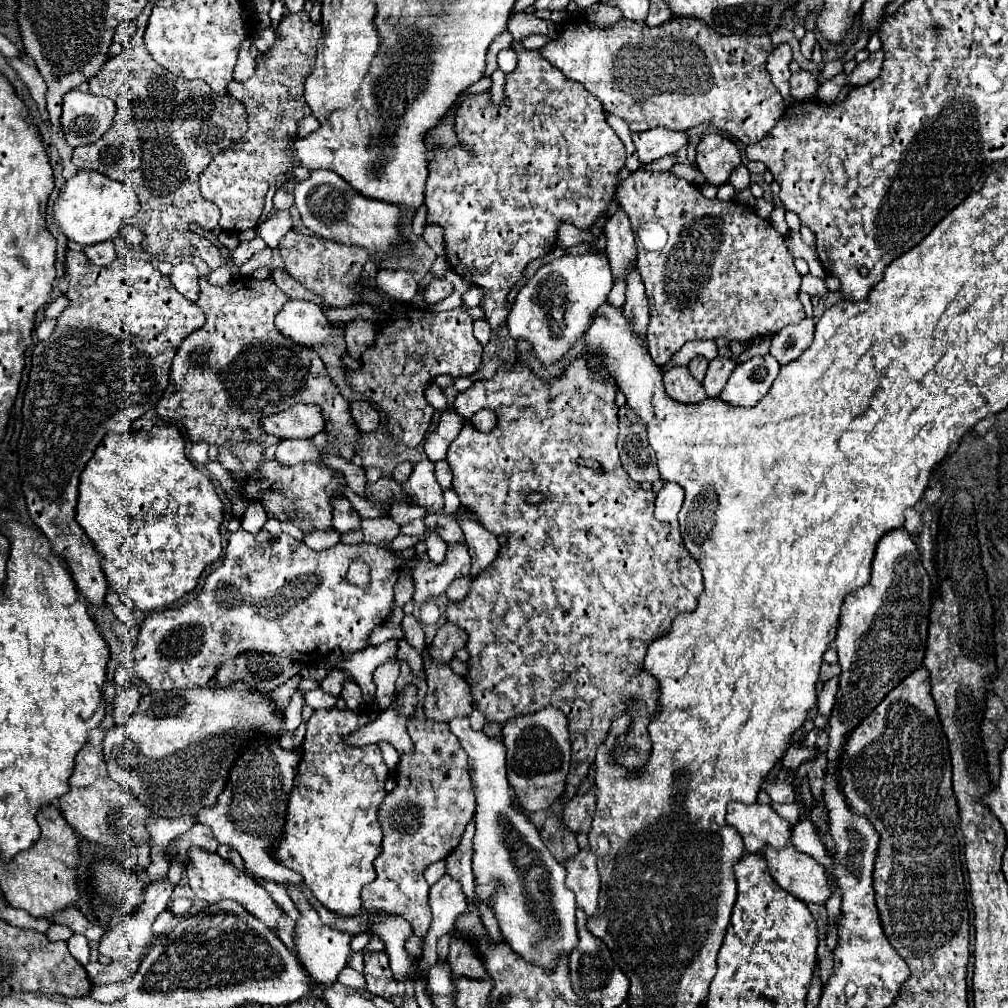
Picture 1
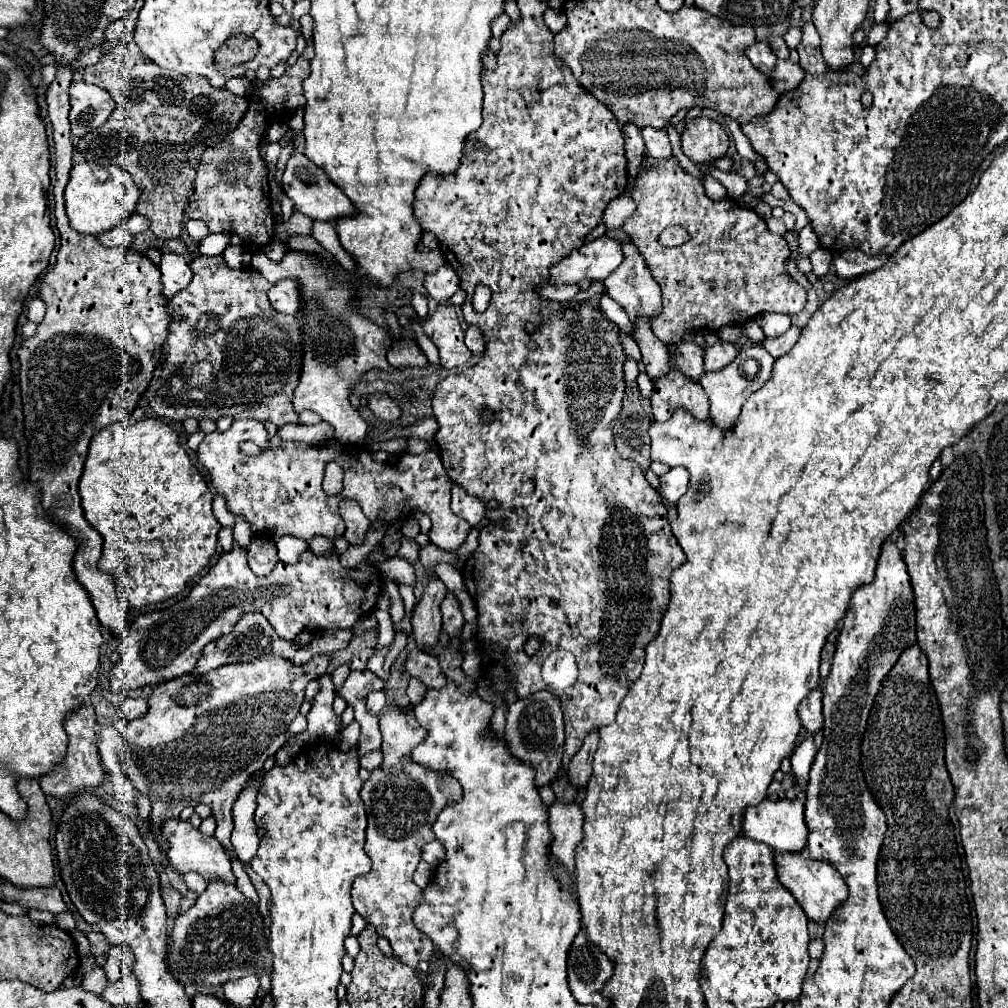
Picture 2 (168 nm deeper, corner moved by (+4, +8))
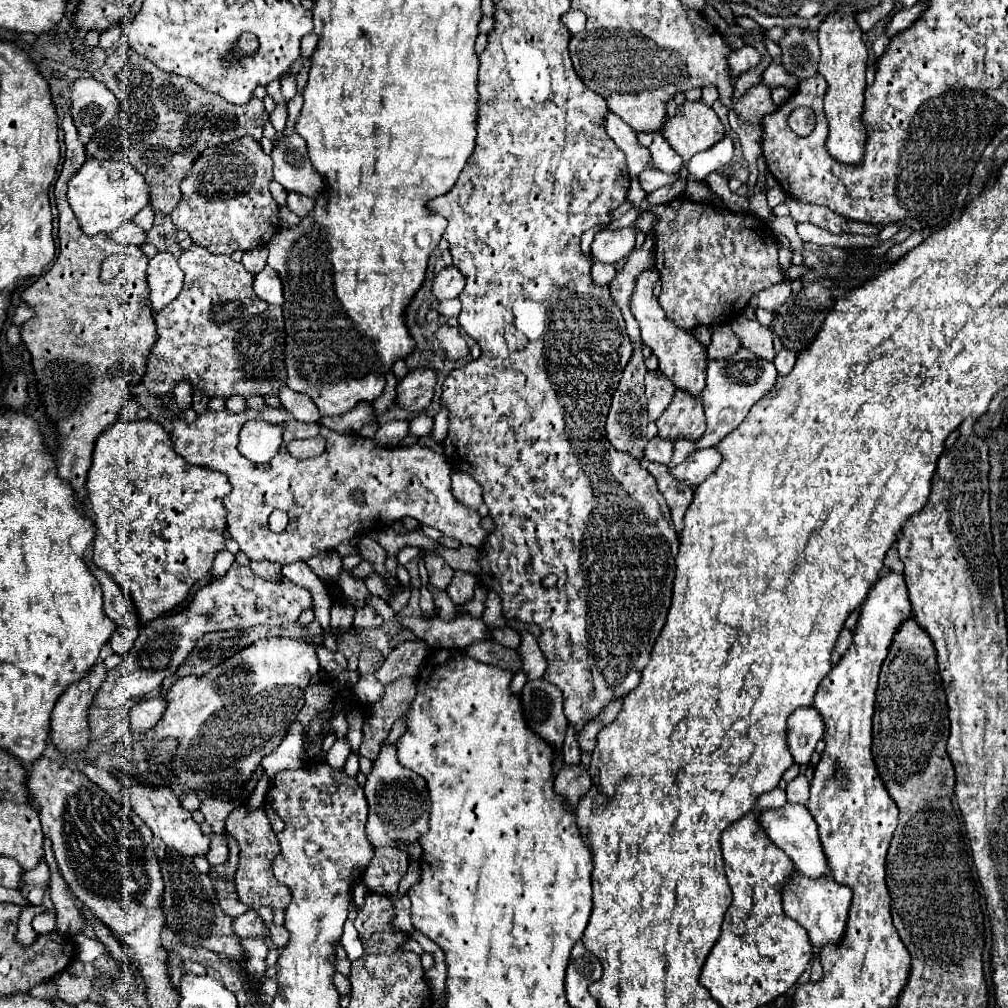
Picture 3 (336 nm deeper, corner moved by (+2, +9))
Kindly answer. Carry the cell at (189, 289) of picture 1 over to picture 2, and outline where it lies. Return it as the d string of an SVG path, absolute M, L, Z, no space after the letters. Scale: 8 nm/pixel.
M165 252L159 264L161 280L163 280L163 294L171 298L175 292L181 292L181 288L189 286L191 280L191 268L189 260L175 252Z

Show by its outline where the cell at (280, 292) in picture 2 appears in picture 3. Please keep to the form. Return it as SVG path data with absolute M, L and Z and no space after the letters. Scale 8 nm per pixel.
M265 267L263 271L259 271L255 275L253 289L255 289L259 299L263 299L263 301L267 301L271 305L281 305L283 303L281 279L279 279L279 275L271 267Z

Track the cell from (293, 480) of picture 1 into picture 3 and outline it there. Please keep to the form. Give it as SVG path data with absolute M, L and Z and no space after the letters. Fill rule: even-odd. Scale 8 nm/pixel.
M245 407L243 413L211 411L197 415L193 423L183 419L171 421L171 439L175 451L191 465L221 471L233 485L231 495L225 499L227 507L227 531L235 539L249 561L271 561L287 565L293 561L307 561L309 557L331 551L339 543L363 535L365 523L391 525L403 517L413 517L419 525L439 529L447 537L455 537L463 545L481 549L487 541L487 531L481 527L481 515L477 509L459 505L451 493L451 467L443 455L431 451L425 443L411 447L381 447L373 439L365 439L359 433L337 433L321 423L297 421L285 407L265 407L261 411ZM263 419L269 423L283 423L283 447L279 453L263 463L251 463L237 451L239 431L245 421ZM325 437L327 449L313 459L295 459L287 451L287 443L293 439ZM361 491L363 503L353 493ZM273 509L283 509L289 515L289 525L283 533L273 533L267 527L267 519Z

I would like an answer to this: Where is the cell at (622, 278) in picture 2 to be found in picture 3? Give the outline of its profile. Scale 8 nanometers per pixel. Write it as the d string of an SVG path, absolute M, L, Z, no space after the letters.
M647 269L637 277L637 285L635 285L635 293L631 299L631 313L635 315L635 319L641 325L641 339L645 345L649 345L659 361L659 371L663 375L667 375L667 379L673 381L675 389L679 391L687 391L693 397L699 397L703 387L705 387L705 365L707 365L707 355L705 355L705 347L685 329L675 327L665 311L661 309L657 297L653 295L653 289L659 279L657 271Z

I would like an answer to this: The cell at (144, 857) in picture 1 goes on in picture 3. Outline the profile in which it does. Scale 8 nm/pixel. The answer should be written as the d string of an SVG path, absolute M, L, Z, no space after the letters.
M163 697L153 699L141 699L131 709L131 729L135 731L149 731L155 727L155 723L163 717L163 711L167 709L167 701Z

